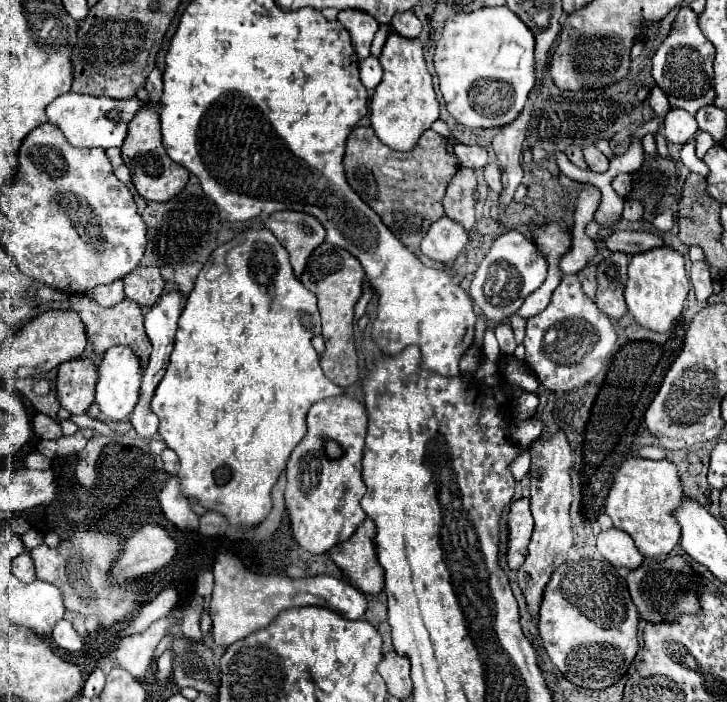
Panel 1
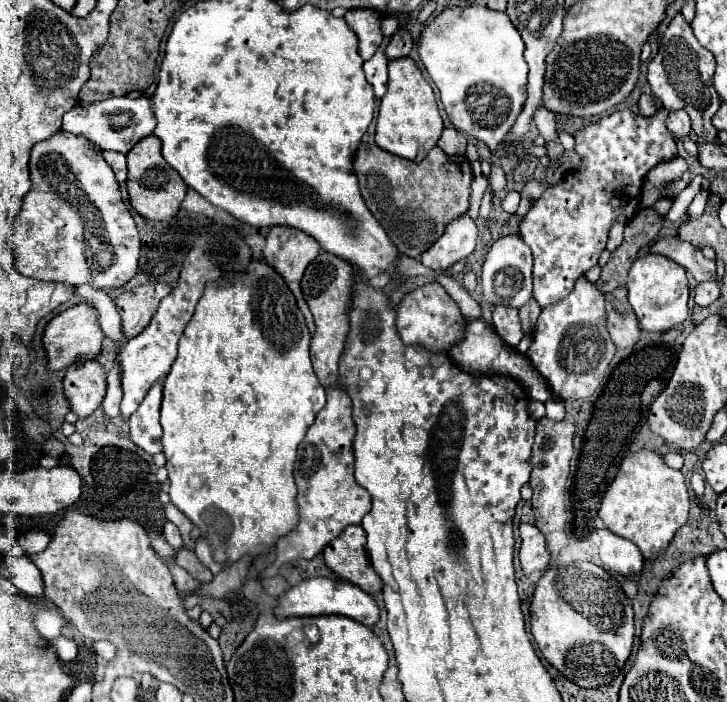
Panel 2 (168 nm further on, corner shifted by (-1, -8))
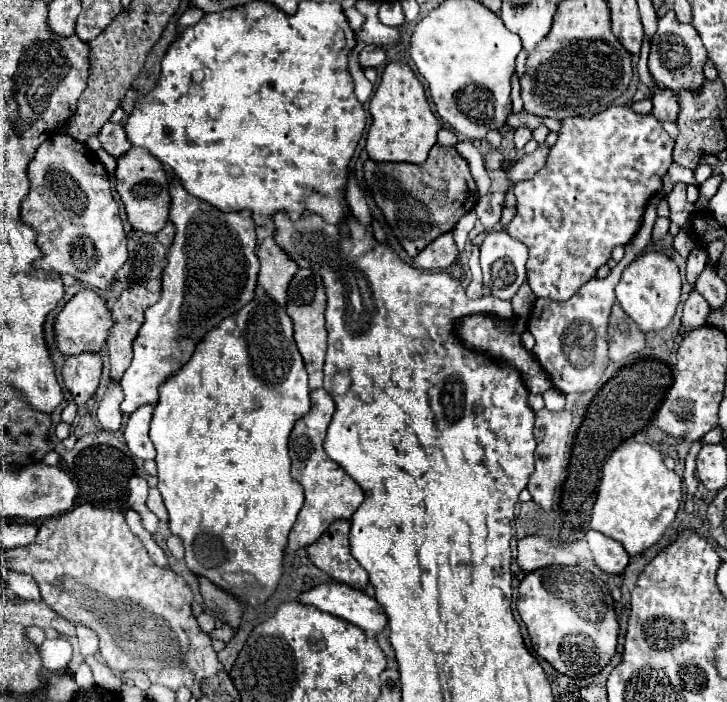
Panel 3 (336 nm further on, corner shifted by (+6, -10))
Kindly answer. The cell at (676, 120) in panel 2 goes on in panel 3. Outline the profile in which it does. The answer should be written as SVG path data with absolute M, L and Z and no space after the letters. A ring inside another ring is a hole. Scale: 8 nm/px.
M662 88L658 94L654 94L652 102L654 102L652 114L658 120L676 122L676 114L678 114L678 96L676 96L676 92Z

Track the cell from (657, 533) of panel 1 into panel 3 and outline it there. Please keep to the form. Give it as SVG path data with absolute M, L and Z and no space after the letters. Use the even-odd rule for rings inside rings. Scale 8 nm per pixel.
M628 439L608 456L602 466L590 526L618 540L630 556L638 556L654 546L664 536L666 528L672 526L680 500L682 480L666 468L662 452L648 443Z

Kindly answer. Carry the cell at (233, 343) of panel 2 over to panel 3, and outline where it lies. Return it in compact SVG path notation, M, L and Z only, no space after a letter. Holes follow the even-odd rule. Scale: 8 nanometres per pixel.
M258 294L254 302L246 304L236 316L224 320L224 324L220 324L220 328L216 328L216 332L210 332L204 340L204 344L200 344L200 348L196 348L192 360L180 368L180 374L170 376L162 386L160 386L160 402L154 408L154 418L152 418L152 426L150 426L150 438L156 446L156 464L158 464L158 490L164 498L166 510L168 510L168 528L174 536L182 538L182 544L186 548L186 564L190 570L194 570L196 576L204 576L210 582L214 582L216 586L220 586L224 592L236 596L240 602L250 604L252 608L262 606L274 592L278 586L278 580L282 576L284 570L284 550L288 544L288 532L292 528L292 524L296 522L296 516L302 508L304 502L304 490L300 486L300 482L296 482L290 476L290 456L288 456L288 436L292 426L296 424L296 420L300 416L304 416L304 412L308 412L310 408L310 390L308 390L308 380L306 380L306 372L304 372L304 362L300 360L300 352L296 348L294 342L294 328L292 328L292 318L286 314L286 310L282 306L278 306L276 302L272 302L270 296L266 294ZM200 534L206 534L210 538L218 538L222 548L224 548L224 560L222 564L214 566L214 568L204 568L196 556L194 556L194 542Z

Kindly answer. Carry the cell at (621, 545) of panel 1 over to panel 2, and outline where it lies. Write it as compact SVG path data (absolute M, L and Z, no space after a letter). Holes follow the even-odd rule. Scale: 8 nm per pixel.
M601 530L599 558L605 568L619 572L623 576L641 574L641 568L643 568L643 556L641 556L639 548L633 542L625 540L609 530Z

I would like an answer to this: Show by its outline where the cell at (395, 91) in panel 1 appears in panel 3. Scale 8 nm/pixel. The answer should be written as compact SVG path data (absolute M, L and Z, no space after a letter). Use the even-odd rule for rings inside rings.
M392 62L384 68L380 86L370 100L372 126L366 136L366 150L374 162L412 162L422 164L430 148L436 144L436 134L442 128L434 116L424 88L404 62Z

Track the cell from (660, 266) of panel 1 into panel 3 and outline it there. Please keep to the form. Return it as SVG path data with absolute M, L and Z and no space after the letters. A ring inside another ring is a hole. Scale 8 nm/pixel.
M644 252L630 266L624 268L622 278L616 286L616 300L642 332L652 332L662 330L670 324L680 302L680 288L682 278L676 262L660 252Z

